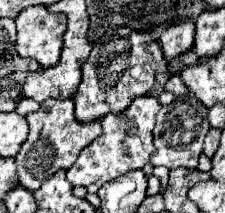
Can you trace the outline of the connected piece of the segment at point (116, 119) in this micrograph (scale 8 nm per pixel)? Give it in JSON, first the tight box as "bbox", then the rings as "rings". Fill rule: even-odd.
{"bbox":[67,96,161,192],"rings":[[[139,96],[135,98],[127,108],[127,112],[119,114],[105,114],[101,124],[103,132],[99,140],[93,140],[93,144],[85,146],[75,164],[67,170],[67,180],[71,186],[85,186],[89,192],[97,192],[105,182],[111,182],[129,170],[143,168],[149,162],[153,146],[153,126],[155,126],[155,114],[161,110],[161,104],[155,96]]]}

